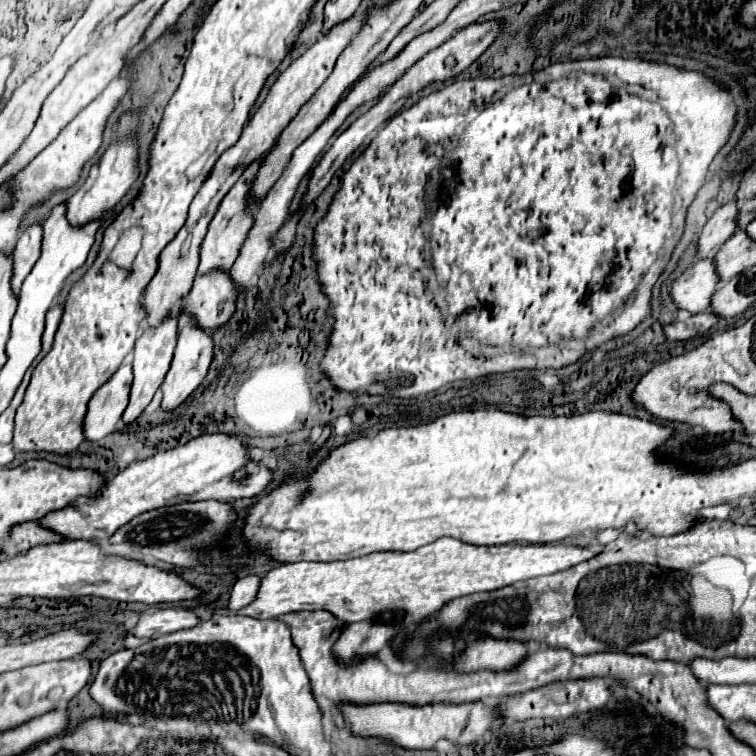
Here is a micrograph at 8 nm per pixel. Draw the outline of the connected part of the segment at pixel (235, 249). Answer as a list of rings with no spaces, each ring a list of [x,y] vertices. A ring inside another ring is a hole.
[[[257,157],[253,165],[247,165],[243,175],[237,179],[231,191],[223,197],[213,221],[209,223],[209,231],[201,243],[199,273],[211,271],[211,269],[229,271],[233,267],[233,261],[237,261],[237,253],[241,251],[241,241],[245,241],[245,233],[249,231],[249,225],[253,225],[253,213],[249,213],[249,205],[245,205],[245,189],[249,189],[249,181],[253,181],[253,173],[257,173],[257,165],[261,165],[261,157]]]

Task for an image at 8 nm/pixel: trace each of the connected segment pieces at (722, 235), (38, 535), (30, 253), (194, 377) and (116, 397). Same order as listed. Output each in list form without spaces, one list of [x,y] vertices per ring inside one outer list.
[[[729,201],[721,205],[713,217],[705,223],[703,233],[699,237],[699,253],[697,257],[707,257],[715,247],[721,247],[733,233],[737,231],[737,205]]]
[[[37,521],[21,523],[11,529],[11,537],[3,543],[3,555],[15,557],[17,553],[25,553],[25,549],[31,549],[33,545],[49,545],[61,541],[65,541],[61,533],[55,533],[53,529],[47,529]]]
[[[31,225],[27,231],[21,233],[19,243],[13,253],[13,295],[19,297],[21,281],[29,275],[35,261],[39,259],[41,247],[41,225]]]
[[[179,323],[179,339],[177,339],[177,347],[173,353],[173,361],[171,361],[171,369],[167,371],[167,377],[161,385],[163,389],[163,401],[161,407],[165,411],[171,411],[175,407],[179,407],[205,379],[209,363],[213,357],[213,339],[209,333],[201,333],[201,329],[193,329],[193,325],[187,323]]]
[[[125,363],[115,371],[115,375],[105,385],[101,385],[97,393],[93,393],[83,421],[85,439],[99,441],[115,429],[117,421],[121,419],[129,403],[131,381],[133,381],[131,365]]]

